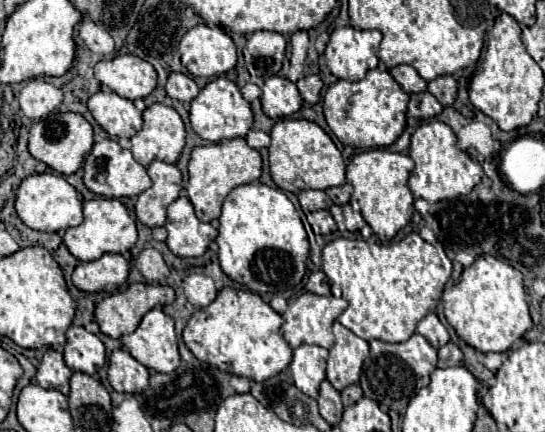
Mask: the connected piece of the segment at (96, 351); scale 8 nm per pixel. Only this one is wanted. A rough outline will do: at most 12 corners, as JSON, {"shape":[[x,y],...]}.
{"shape":[[78,326],[66,330],[66,366],[84,374],[104,362],[102,340]]}

